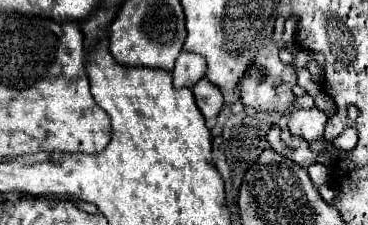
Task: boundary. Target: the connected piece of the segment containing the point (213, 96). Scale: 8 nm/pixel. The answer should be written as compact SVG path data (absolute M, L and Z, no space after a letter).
M201 78L201 82L197 82L193 86L193 94L195 94L195 102L205 118L213 118L219 114L219 110L223 106L223 94L207 78Z

